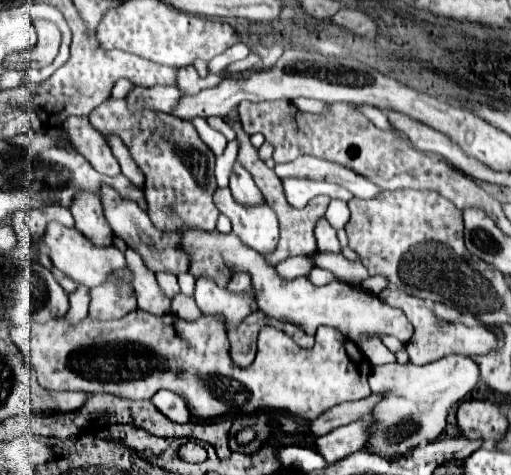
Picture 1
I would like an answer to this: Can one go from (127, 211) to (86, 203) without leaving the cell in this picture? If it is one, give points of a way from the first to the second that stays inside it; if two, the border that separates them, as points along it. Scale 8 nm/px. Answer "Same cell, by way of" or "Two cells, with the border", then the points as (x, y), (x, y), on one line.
Two cells, with the border (99, 196), (101, 198), (101, 201), (103, 202), (102, 206), (104, 214), (106, 215), (106, 220), (110, 223), (111, 229), (114, 231), (115, 235)

